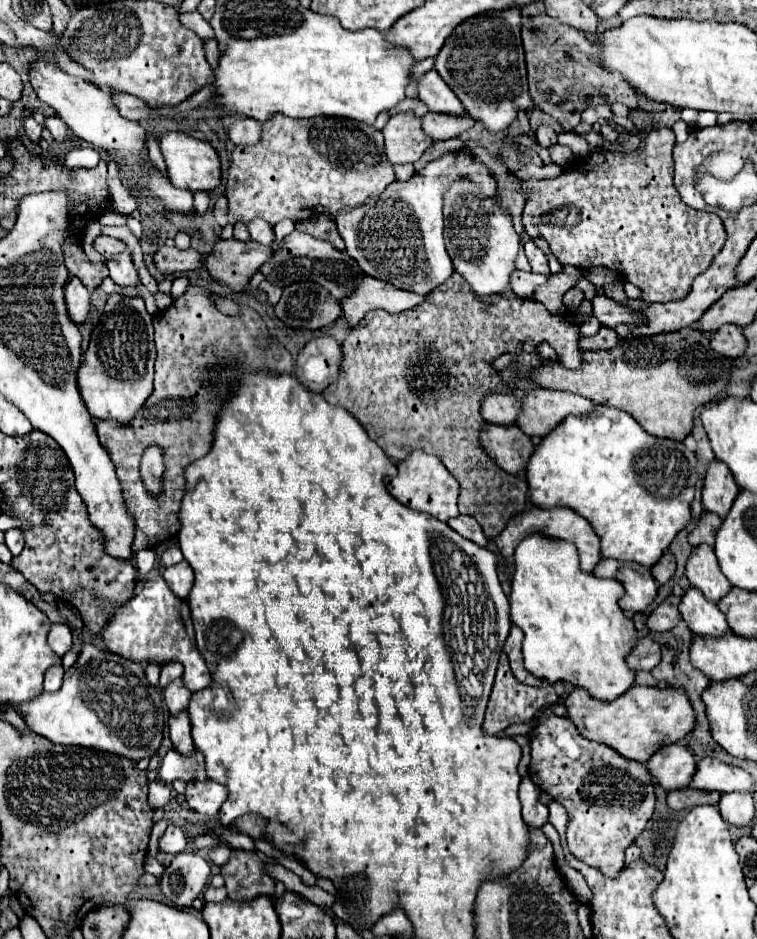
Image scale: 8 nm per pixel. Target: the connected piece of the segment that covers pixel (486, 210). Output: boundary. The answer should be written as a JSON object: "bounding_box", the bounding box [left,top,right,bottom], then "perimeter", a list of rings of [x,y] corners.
{"bounding_box":[444,177,520,295],"perimeter":[[[466,177],[454,181],[444,195],[444,219],[446,219],[446,249],[454,263],[454,269],[470,283],[476,295],[504,293],[510,285],[514,271],[514,259],[520,249],[520,237],[512,227],[508,209],[502,207],[500,197],[482,195],[480,185]]]}

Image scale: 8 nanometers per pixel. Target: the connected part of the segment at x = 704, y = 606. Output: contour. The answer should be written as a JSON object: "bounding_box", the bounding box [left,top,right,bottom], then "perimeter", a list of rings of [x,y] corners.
{"bounding_box":[678,587,728,635],"perimeter":[[[690,587],[678,605],[686,625],[696,635],[724,635],[728,631],[726,617],[716,607],[714,601],[708,601],[696,587]]]}

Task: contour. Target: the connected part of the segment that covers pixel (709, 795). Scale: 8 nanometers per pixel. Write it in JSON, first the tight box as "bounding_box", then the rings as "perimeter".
{"bounding_box":[668,789,720,811],"perimeter":[[[678,789],[668,793],[668,805],[674,811],[692,809],[698,805],[716,805],[720,799],[718,791],[698,791],[698,789]]]}

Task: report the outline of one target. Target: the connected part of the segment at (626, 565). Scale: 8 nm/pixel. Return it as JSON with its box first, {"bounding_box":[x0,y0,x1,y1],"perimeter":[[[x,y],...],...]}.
{"bounding_box":[592,559,658,613],"perimeter":[[[602,559],[598,567],[594,567],[592,575],[616,579],[624,585],[624,597],[620,601],[620,607],[626,613],[644,611],[654,601],[656,591],[658,591],[658,585],[654,577],[650,575],[650,569],[638,563],[630,563],[630,561]]]}

